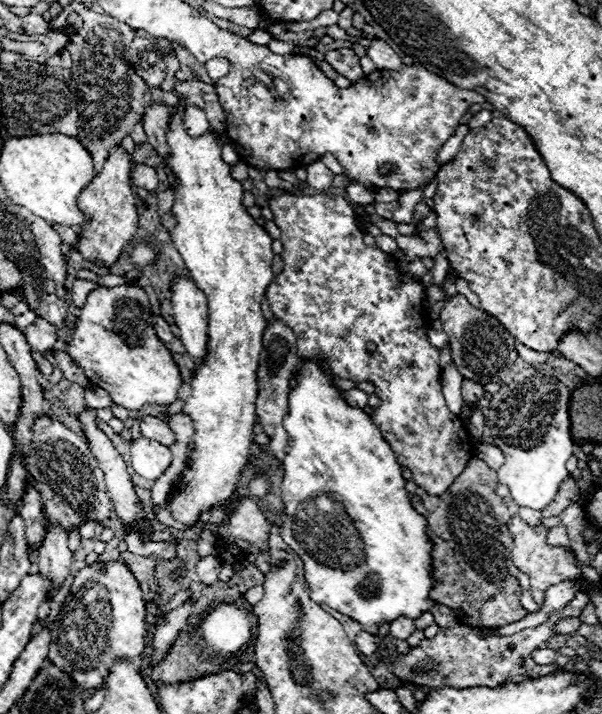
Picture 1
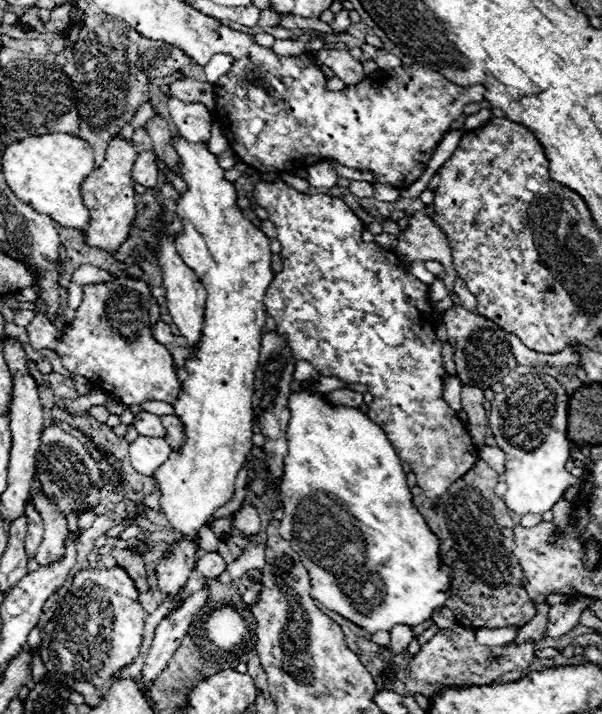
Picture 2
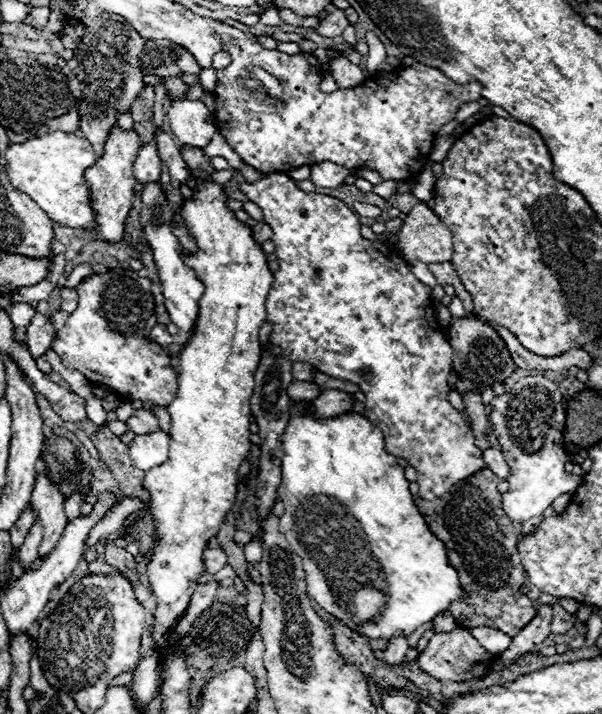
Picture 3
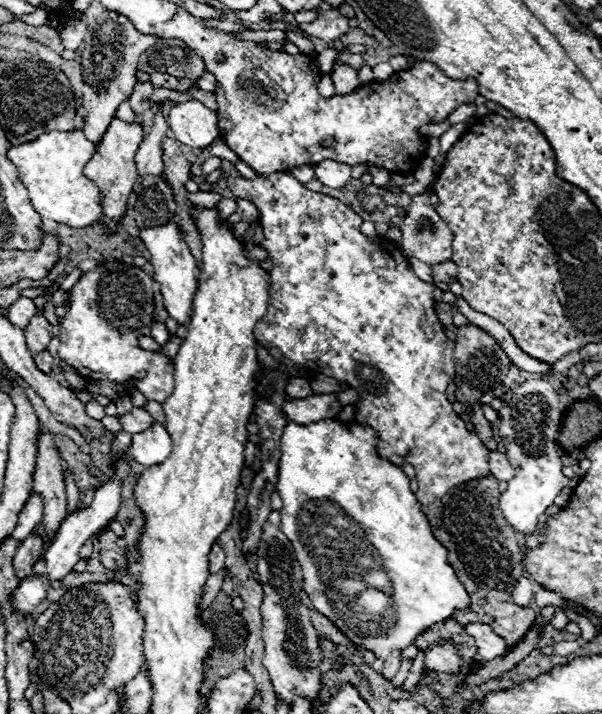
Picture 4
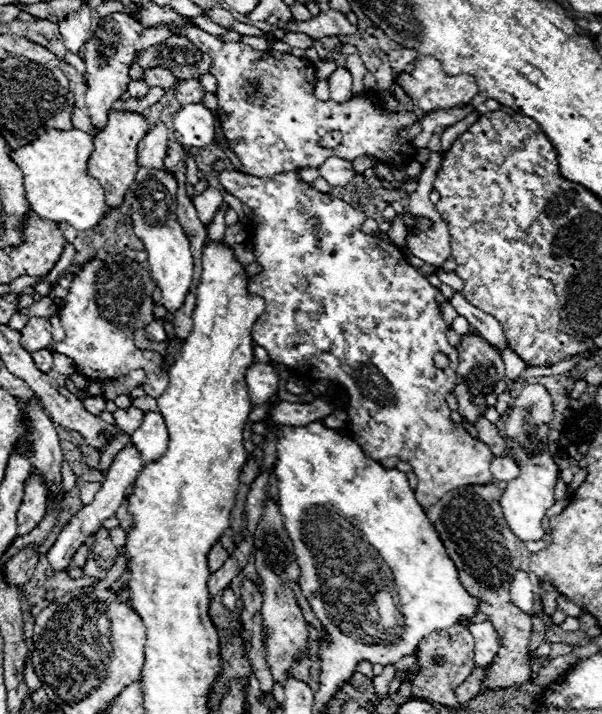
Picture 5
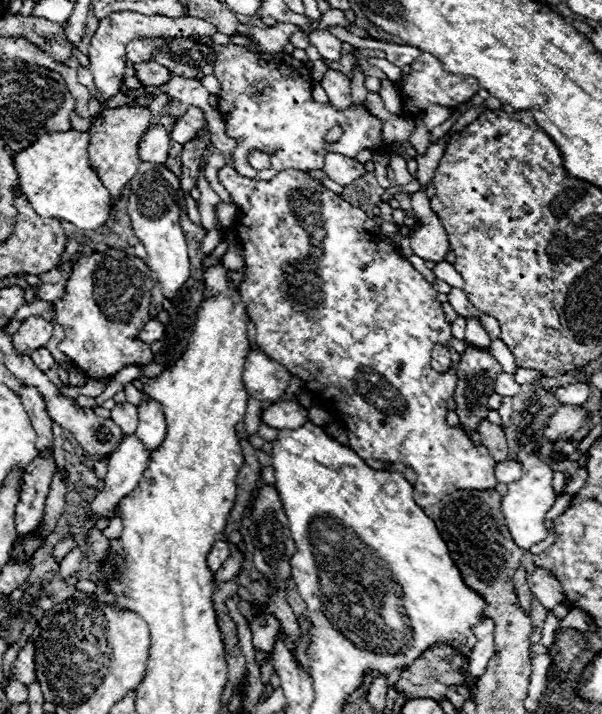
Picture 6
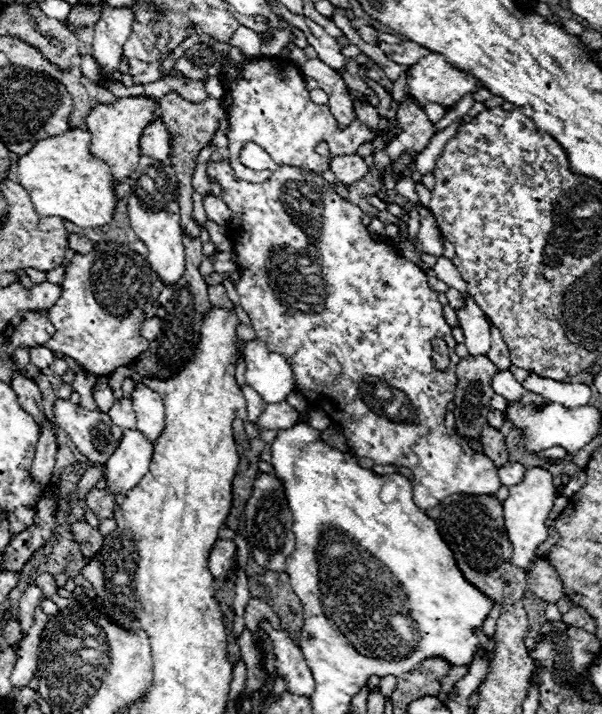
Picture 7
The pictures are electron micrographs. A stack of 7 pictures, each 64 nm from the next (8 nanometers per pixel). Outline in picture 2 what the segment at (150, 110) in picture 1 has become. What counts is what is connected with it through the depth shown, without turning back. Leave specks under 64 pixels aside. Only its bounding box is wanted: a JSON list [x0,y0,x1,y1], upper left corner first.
[146,114,178,172]

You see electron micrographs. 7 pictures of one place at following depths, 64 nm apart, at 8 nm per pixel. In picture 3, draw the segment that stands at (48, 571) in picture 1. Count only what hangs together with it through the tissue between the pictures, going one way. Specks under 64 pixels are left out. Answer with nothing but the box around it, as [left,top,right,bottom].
[30,468,66,560]

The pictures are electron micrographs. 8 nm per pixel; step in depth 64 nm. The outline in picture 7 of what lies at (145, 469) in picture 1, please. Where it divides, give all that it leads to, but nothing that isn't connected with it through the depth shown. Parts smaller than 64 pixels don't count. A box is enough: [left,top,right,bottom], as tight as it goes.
[130,382,164,442]

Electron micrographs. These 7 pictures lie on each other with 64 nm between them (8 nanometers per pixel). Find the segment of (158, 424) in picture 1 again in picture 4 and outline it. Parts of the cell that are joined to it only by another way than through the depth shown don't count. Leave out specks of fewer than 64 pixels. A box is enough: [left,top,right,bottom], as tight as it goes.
[118,408,152,434]

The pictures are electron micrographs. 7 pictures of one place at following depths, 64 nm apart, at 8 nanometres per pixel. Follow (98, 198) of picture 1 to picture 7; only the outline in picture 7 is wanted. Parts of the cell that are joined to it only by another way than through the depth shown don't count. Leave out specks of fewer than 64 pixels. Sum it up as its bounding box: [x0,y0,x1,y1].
[86,96,156,184]

